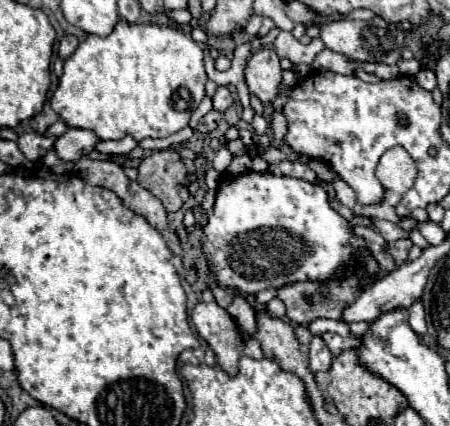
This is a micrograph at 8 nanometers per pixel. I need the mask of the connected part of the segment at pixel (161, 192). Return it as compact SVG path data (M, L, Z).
M170 150L152 152L138 166L138 184L152 192L166 208L166 212L180 210L188 196L188 172L180 156Z

